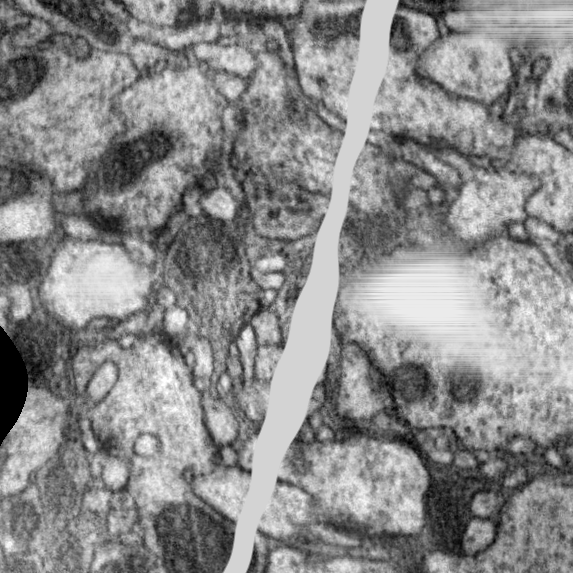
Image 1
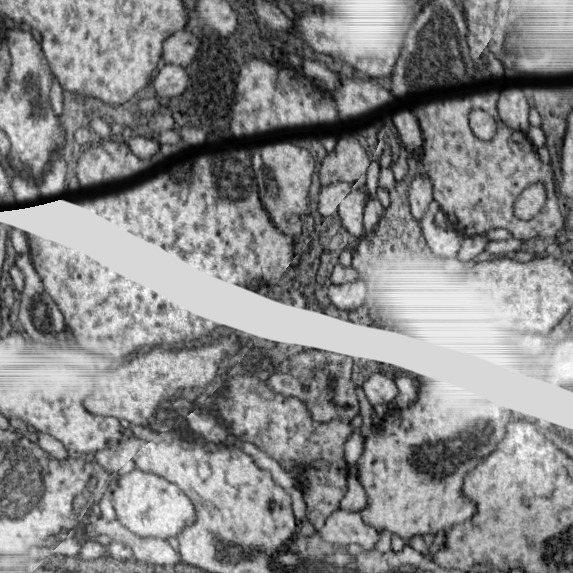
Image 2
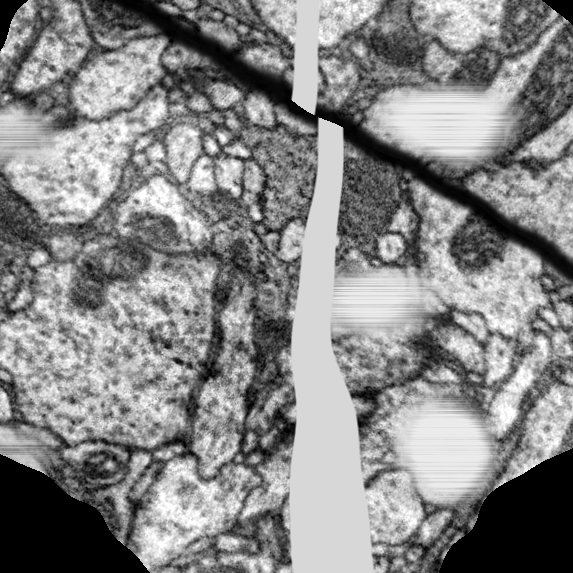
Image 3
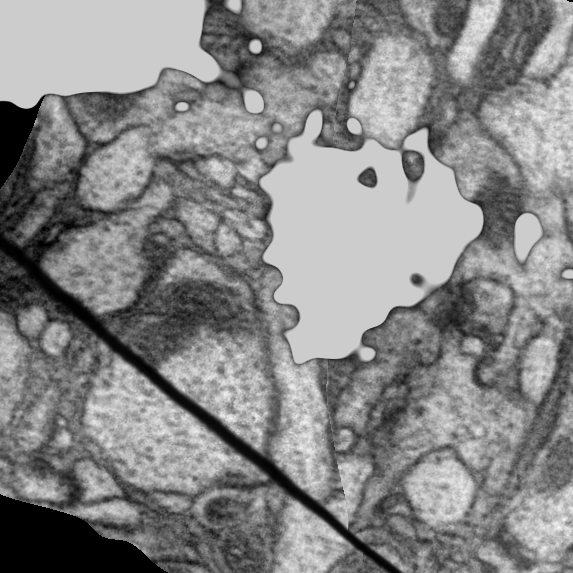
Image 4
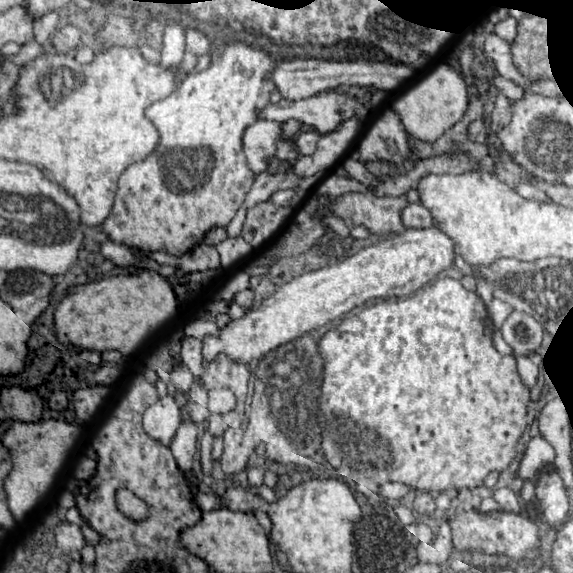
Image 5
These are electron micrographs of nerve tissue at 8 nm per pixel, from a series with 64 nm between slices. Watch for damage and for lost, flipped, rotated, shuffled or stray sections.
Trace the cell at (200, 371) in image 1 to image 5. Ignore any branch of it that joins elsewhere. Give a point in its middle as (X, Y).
(160, 423)

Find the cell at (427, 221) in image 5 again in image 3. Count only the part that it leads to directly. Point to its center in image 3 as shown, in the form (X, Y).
(249, 442)

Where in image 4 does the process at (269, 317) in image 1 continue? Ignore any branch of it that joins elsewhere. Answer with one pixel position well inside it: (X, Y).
(253, 229)

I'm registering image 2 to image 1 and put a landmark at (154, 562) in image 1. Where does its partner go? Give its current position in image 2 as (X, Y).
(495, 57)

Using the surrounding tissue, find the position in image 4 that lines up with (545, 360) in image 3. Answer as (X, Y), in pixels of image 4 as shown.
(572, 307)

